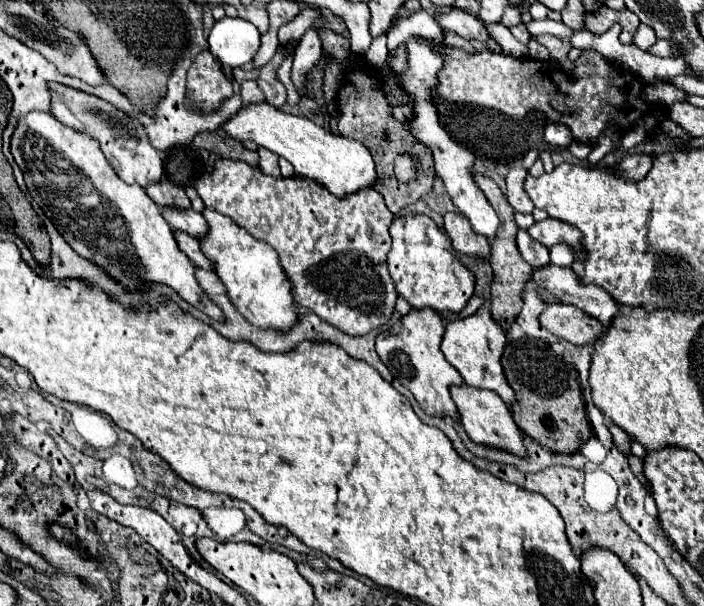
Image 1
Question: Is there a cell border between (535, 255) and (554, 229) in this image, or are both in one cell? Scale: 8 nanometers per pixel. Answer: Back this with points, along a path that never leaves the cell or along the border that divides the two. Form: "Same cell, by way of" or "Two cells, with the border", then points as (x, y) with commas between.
Two cells, with the border (527, 230), (529, 236), (531, 236), (531, 238), (533, 238), (535, 242), (538, 242), (539, 244), (542, 244), (543, 246), (546, 246), (549, 249)

